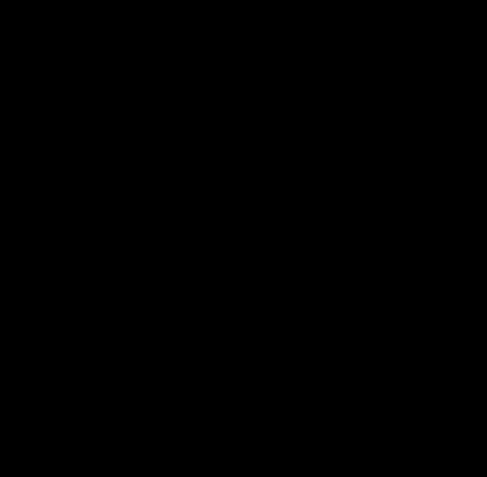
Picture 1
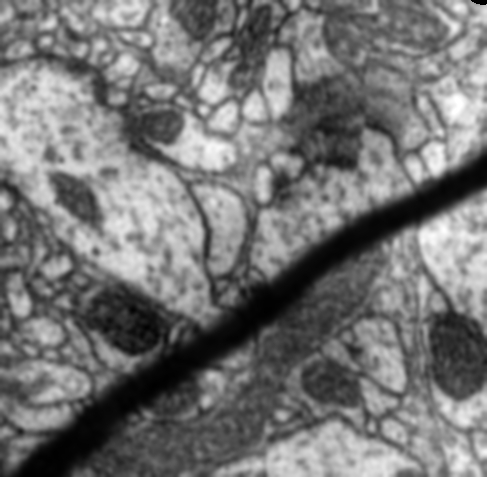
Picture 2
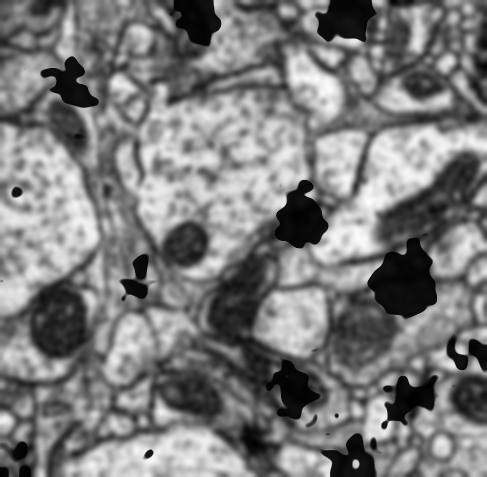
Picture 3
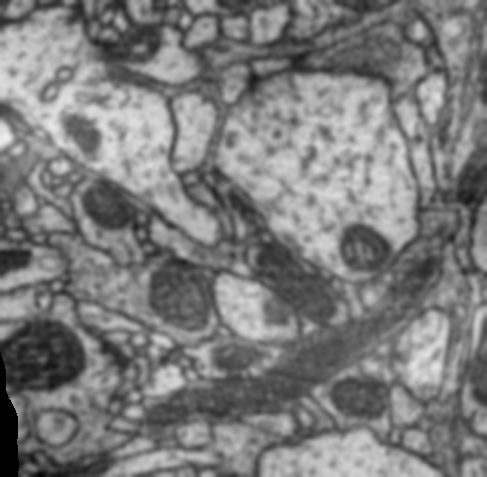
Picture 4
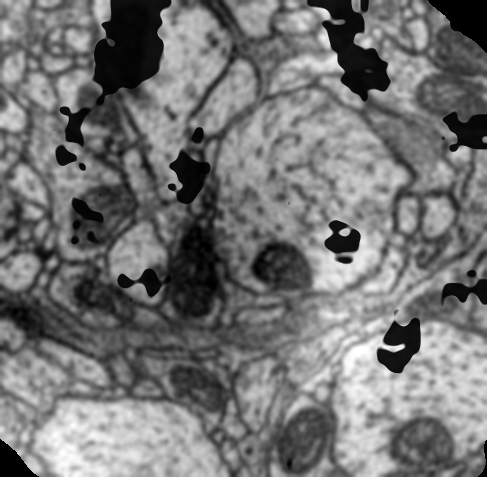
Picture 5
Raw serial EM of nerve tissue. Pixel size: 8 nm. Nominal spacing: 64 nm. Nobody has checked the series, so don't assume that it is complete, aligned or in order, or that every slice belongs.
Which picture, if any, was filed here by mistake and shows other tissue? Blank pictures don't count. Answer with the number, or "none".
none

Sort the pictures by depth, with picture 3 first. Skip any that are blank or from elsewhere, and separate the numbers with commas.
3, 5, 4, 2

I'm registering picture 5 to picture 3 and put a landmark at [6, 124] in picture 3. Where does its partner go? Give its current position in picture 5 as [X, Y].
[484, 337]

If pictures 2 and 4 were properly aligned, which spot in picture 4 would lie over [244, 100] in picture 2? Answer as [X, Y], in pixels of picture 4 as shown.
[228, 18]

